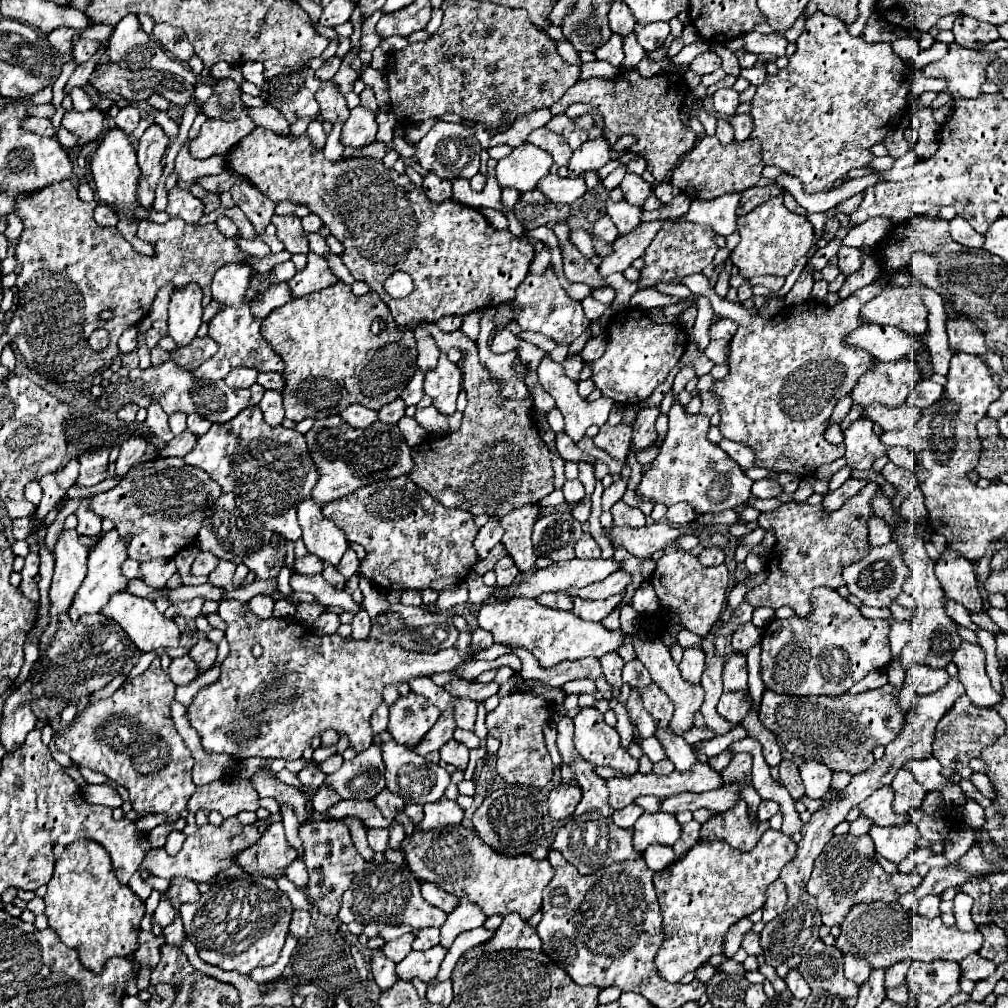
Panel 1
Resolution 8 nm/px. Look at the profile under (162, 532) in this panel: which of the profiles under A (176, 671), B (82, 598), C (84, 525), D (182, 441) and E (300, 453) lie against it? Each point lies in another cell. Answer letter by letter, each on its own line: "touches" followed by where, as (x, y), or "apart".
A: apart
B: touches (123, 537)
C: touches (94, 511)
D: touches (171, 456)
E: touches (204, 472)

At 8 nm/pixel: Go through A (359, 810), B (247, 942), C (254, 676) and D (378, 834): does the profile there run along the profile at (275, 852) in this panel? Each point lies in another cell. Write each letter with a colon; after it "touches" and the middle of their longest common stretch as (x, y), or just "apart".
A: apart
B: touches (259, 875)
C: apart
D: apart

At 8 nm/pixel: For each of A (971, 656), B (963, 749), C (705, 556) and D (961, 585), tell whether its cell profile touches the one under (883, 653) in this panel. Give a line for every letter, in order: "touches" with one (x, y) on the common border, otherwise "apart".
A: apart
B: apart
C: apart
D: apart

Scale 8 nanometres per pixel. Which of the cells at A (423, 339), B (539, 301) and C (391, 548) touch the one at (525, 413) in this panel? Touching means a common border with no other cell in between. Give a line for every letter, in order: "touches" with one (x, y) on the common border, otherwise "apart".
A: touches (431, 337)
B: apart
C: touches (437, 498)

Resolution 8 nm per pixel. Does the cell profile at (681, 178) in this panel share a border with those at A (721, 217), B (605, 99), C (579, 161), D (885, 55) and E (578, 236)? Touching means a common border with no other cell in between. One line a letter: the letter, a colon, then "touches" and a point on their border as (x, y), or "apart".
A: touches (717, 196)
B: touches (681, 158)
C: apart
D: touches (760, 149)
E: apart

